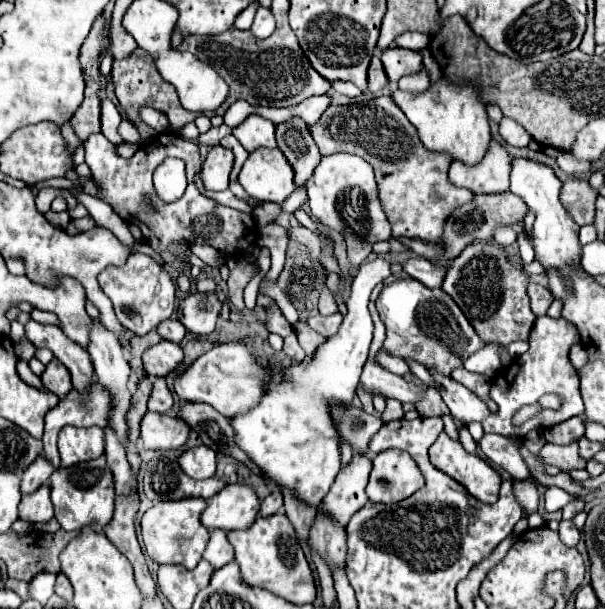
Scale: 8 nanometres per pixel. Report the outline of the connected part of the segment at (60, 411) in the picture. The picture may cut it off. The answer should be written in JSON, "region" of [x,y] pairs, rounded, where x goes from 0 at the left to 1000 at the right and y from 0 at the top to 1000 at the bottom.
{"region":[[[155,631],[142,650],[136,644],[112,644],[109,654],[96,660],[93,670],[86,670],[76,680],[76,703],[73,703],[73,749],[96,768],[99,765],[99,749],[96,749],[96,709],[102,700],[119,696],[119,700],[165,700],[175,703],[182,690],[175,690],[175,677],[182,677],[182,650]]]}

